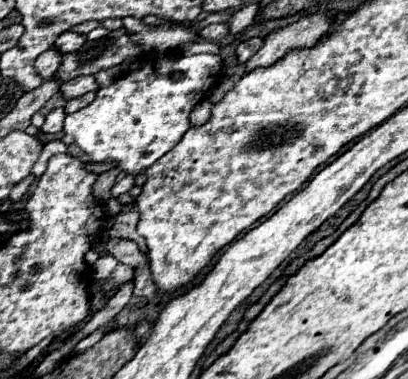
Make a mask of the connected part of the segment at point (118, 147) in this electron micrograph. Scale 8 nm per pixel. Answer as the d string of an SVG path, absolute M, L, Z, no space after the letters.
M150 53L150 59L142 63L142 67L134 73L122 75L114 81L114 87L102 87L96 93L96 99L72 113L66 115L64 133L74 137L74 143L86 151L92 161L114 161L122 167L124 173L140 173L152 163L156 163L166 151L170 151L190 127L188 115L200 103L204 93L212 89L222 77L222 57L206 55L192 55L192 57L170 57L170 53Z

